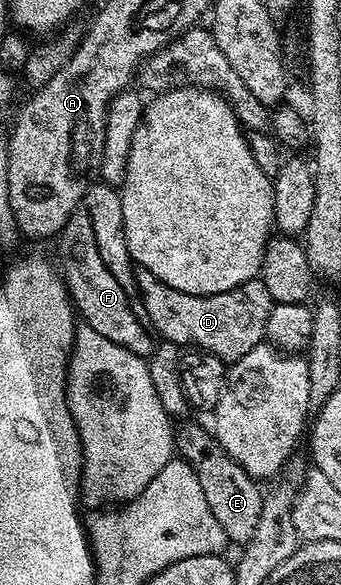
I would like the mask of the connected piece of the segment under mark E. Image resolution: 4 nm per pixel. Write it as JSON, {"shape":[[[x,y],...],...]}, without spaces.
{"shape":[[[194,422],[177,427],[176,454],[195,470],[204,497],[210,505],[210,512],[219,522],[220,528],[224,528],[229,541],[234,544],[249,542],[256,532],[256,524],[260,524],[260,508],[264,497],[264,490],[258,487],[261,485],[255,478],[248,476],[248,472],[244,472],[244,468],[240,468],[240,464],[236,464],[228,452],[224,452],[224,448],[207,427],[205,430]]]}

